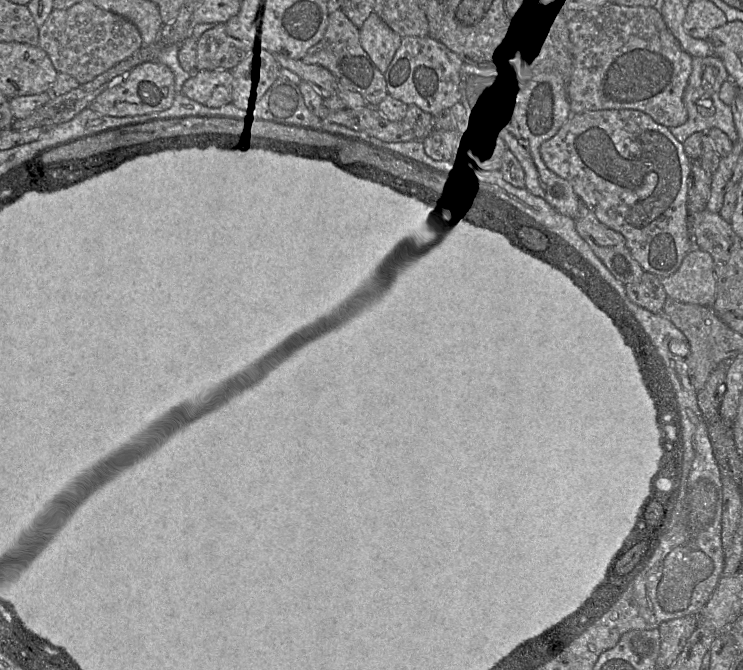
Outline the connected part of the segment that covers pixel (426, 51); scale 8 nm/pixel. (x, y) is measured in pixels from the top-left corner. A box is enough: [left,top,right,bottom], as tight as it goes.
[383,36,463,116]

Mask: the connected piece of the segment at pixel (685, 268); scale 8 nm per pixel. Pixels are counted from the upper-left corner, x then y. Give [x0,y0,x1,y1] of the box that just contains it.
[658,247,717,307]

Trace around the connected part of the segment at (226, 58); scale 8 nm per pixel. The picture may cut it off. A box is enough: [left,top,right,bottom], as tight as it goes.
[197,23,248,70]

